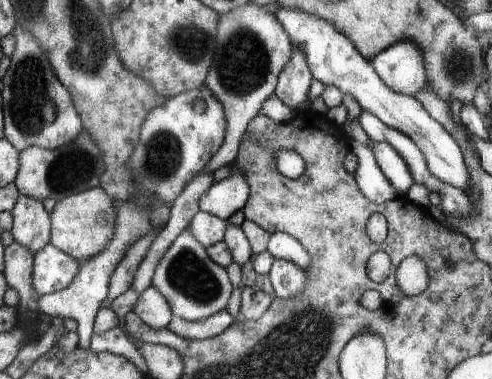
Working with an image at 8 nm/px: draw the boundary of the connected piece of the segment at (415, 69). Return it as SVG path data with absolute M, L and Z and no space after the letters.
M401 41L380 52L371 61L372 68L384 84L395 92L416 96L427 84L427 66L424 50L415 41Z

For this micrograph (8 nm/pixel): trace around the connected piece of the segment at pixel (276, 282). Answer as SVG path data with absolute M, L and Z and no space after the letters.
M283 259L275 260L267 276L270 278L275 297L280 299L296 297L305 290L307 283L305 270L294 262Z

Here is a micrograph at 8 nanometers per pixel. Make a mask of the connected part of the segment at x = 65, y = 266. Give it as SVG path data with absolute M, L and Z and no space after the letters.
M51 243L34 256L34 286L40 296L66 289L82 267L80 260L71 258Z

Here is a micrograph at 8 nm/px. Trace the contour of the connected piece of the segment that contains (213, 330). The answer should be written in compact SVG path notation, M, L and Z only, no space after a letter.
M225 309L202 321L188 321L173 317L167 328L181 338L199 340L225 332L235 321Z

